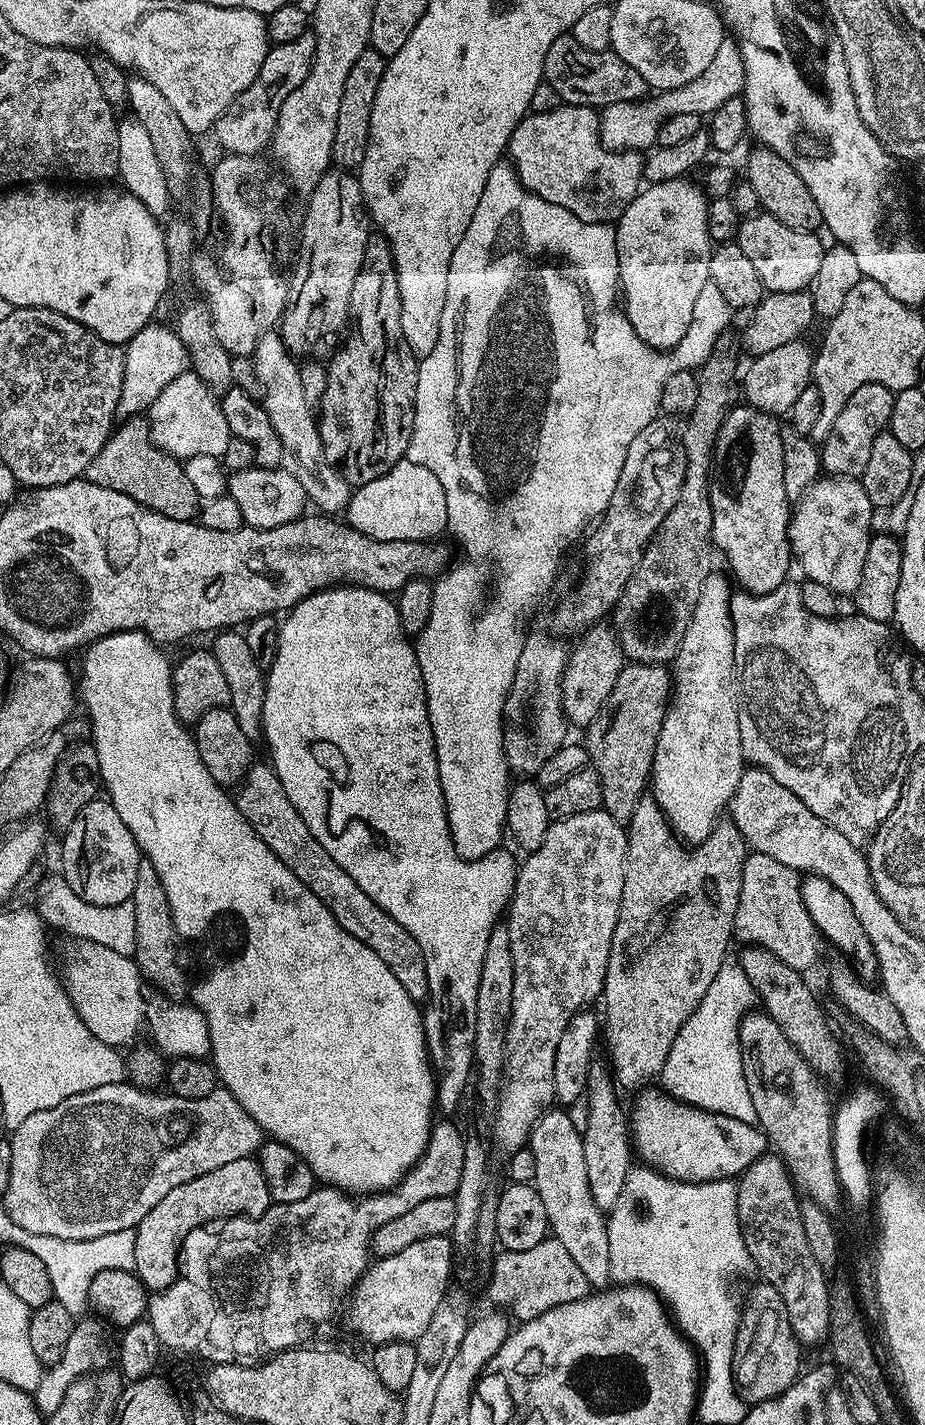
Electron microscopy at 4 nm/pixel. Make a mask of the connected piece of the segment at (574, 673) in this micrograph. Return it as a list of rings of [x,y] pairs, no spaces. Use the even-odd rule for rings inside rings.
[[[600,622],[589,627],[588,632],[573,647],[564,674],[564,711],[569,725],[587,726],[599,716],[608,700],[608,695],[614,690],[614,682],[624,669],[626,657],[620,648],[620,639],[607,623]]]

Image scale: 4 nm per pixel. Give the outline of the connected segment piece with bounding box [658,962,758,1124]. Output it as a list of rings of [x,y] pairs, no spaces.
[[[724,963],[718,974],[714,974],[710,990],[706,990],[702,1002],[694,1014],[690,1014],[682,1030],[678,1030],[670,1046],[670,1054],[658,1077],[663,1091],[681,1104],[736,1118],[738,1122],[756,1124],[754,1102],[750,1102],[750,1090],[746,1090],[740,1053],[740,1019],[757,1000],[750,978],[746,978],[746,970],[742,970],[740,963]]]

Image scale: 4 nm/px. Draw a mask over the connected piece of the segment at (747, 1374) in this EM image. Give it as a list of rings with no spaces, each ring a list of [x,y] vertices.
[[[757,1282],[748,1292],[748,1297],[743,1297],[740,1310],[740,1325],[736,1335],[736,1345],[734,1346],[734,1362],[732,1363],[732,1373],[736,1379],[736,1390],[744,1403],[751,1406],[761,1404],[778,1394],[782,1394],[792,1385],[796,1377],[801,1375],[800,1351],[802,1345],[792,1333],[790,1318],[786,1314],[786,1302],[782,1302],[782,1294],[774,1290],[774,1286]]]

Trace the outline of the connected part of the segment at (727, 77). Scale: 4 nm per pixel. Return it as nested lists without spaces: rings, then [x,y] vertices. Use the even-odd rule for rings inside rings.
[[[725,38],[722,46],[718,46],[718,54],[714,54],[714,59],[706,65],[706,70],[702,70],[698,78],[690,78],[686,86],[657,91],[649,100],[641,98],[630,102],[614,102],[599,109],[600,144],[609,152],[651,149],[656,144],[660,127],[671,116],[698,114],[702,118],[711,117],[712,112],[722,106],[722,102],[730,102],[730,98],[741,95],[743,90],[744,63],[740,45],[735,39]]]

